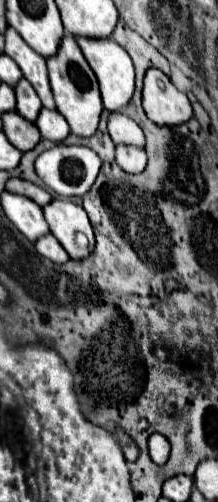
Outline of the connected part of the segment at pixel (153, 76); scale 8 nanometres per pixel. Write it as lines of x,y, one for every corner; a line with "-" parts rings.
150,68
146,72
142,90
142,108
156,126
172,128
192,118
192,106
188,108
188,96
180,92
164,72
156,68

